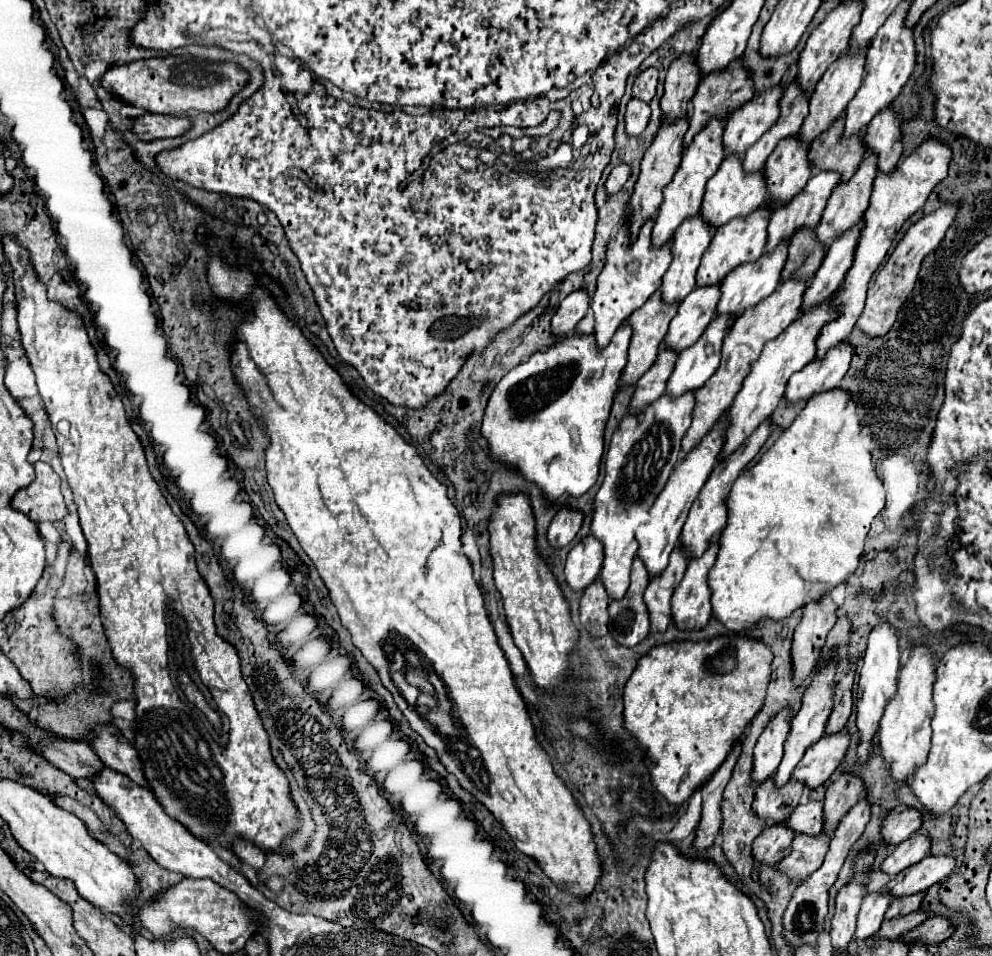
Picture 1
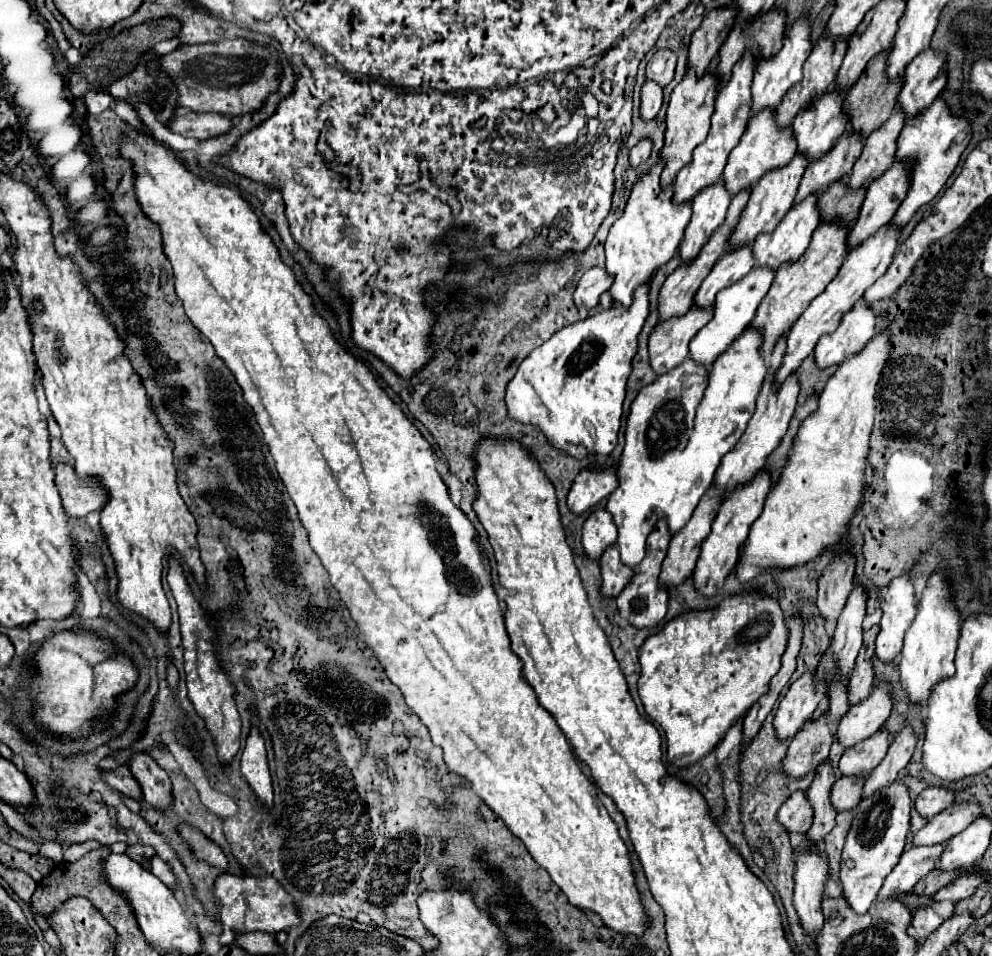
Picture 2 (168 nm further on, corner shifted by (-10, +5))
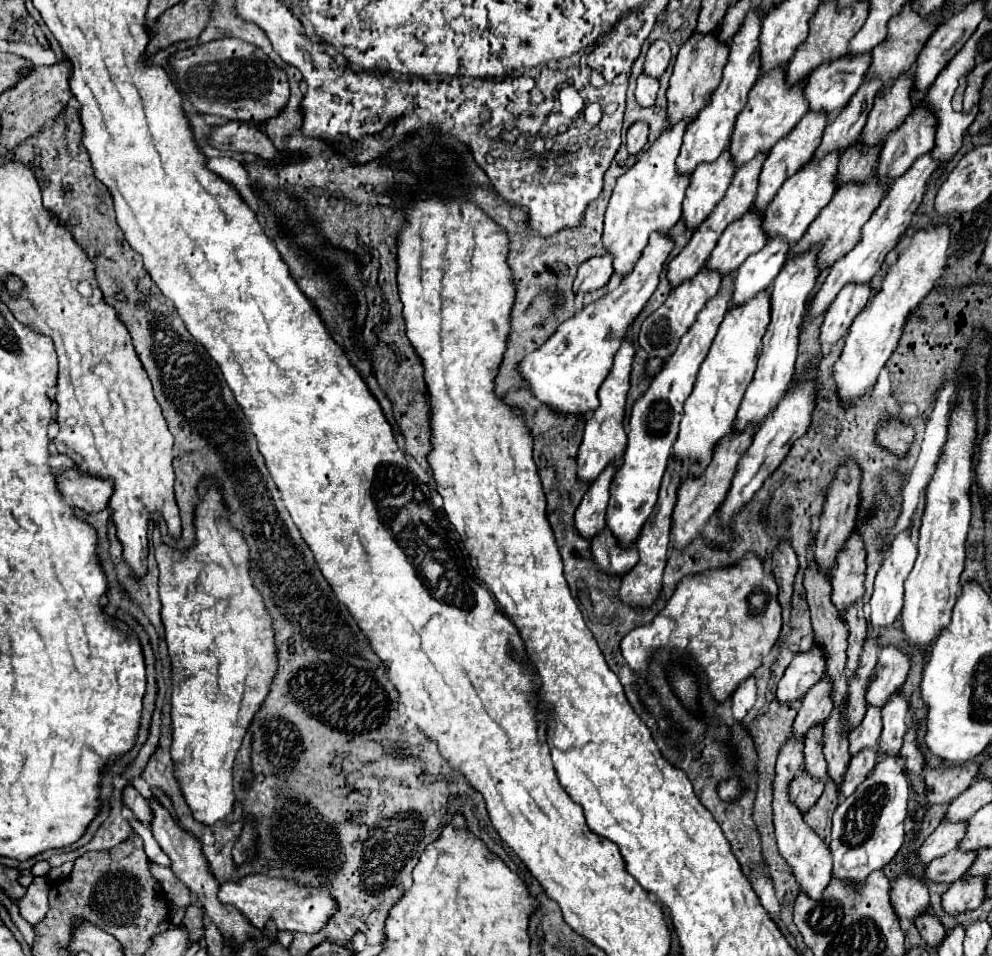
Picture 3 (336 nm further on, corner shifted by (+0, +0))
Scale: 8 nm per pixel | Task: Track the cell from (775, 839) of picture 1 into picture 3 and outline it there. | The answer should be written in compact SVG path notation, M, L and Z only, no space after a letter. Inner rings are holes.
M800 773L790 783L790 801L804 815L818 801L822 791L824 791L824 781L818 781L818 779L814 779L814 777L806 775L806 773Z

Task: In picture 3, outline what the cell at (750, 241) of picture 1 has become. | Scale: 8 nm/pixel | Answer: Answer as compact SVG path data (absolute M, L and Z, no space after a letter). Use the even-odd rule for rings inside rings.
M808 113L806 117L802 117L798 127L792 129L790 135L786 135L782 141L778 141L778 145L774 145L774 149L768 153L768 157L762 165L760 177L758 177L758 191L756 191L756 199L752 205L756 211L764 211L766 205L774 199L774 195L782 187L782 183L786 181L786 177L792 177L798 169L802 169L812 159L816 147L820 145L826 123L828 123L828 119L822 113Z

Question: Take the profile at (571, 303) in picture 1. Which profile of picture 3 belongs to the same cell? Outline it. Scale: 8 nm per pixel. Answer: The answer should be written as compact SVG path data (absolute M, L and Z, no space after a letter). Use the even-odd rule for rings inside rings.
M610 255L588 259L586 263L582 263L578 267L578 275L574 279L574 293L584 295L584 293L590 293L590 291L604 287L608 283L612 271L614 269L612 269L612 257Z

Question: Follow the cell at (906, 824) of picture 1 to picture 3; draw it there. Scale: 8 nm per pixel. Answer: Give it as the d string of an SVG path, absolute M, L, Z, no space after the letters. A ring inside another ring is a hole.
M962 765L962 767L948 767L948 769L926 769L926 805L940 805L950 803L956 799L974 779L976 765Z

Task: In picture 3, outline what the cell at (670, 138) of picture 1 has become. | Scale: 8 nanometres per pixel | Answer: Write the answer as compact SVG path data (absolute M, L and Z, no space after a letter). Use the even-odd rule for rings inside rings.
M716 33L710 35L692 35L682 47L674 63L674 73L670 77L670 87L666 91L668 99L668 125L676 125L678 121L690 123L702 107L706 107L706 101L710 101L710 93L718 87L718 81L722 77L722 69L728 59L728 45L720 43L716 39Z

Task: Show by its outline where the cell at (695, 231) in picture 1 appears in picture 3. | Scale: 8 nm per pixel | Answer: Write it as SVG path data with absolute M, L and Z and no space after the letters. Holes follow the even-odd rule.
M726 151L722 153L722 157L718 157L718 161L710 165L700 165L692 173L682 207L682 219L688 229L698 229L714 211L714 207L722 201L734 177L734 171L736 169L730 161L730 153Z

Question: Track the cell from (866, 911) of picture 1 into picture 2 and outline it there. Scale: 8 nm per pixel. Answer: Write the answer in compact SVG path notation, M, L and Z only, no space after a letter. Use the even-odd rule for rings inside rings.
M944 842L932 844L932 846L912 846L912 848L908 848L902 854L896 868L886 876L878 900L910 892L922 876L926 876L928 872L932 872L936 868L936 862L940 860L944 848L946 848Z

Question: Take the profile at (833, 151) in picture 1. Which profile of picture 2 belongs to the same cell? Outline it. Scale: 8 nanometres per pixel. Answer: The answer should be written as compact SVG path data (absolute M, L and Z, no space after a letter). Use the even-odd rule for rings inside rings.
M884 50L884 52L876 54L868 62L868 66L864 68L862 76L858 78L858 82L848 90L848 96L846 96L846 102L844 102L844 108L850 114L852 130L860 132L862 138L868 138L868 132L878 128L884 120L888 120L888 116L892 116L892 112L896 110L896 104L898 104L898 94L900 94L900 86L904 82L904 76L898 76L894 80L886 76L888 52L890 50Z

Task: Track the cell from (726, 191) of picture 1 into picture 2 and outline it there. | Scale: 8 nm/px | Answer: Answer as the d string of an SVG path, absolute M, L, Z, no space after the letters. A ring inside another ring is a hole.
M770 108L756 112L750 118L748 128L744 130L744 134L740 138L740 144L728 156L728 164L724 168L724 182L726 182L728 192L734 196L742 188L754 186L762 174L766 174L772 168L780 168L780 166L788 164L788 160L792 160L794 154L796 154L796 138L794 138L792 128L790 126L778 126L776 112Z

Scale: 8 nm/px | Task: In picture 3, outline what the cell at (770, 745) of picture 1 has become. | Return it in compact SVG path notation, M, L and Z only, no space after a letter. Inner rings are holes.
M812 647L808 653L798 653L788 665L784 677L778 683L778 703L796 703L824 677L824 651Z

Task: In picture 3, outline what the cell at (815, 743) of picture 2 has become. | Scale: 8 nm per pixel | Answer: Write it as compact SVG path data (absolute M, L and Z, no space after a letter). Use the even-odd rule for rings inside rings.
M822 677L822 681L816 683L810 689L810 693L806 693L806 697L802 699L802 705L800 705L796 721L794 721L794 735L804 737L804 733L810 731L814 725L820 725L822 721L826 721L830 711L832 711L830 681L826 681L826 677Z

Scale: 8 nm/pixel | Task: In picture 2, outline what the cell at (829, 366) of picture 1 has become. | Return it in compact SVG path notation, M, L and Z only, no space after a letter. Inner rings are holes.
M860 298L852 310L848 310L838 328L832 334L820 336L814 352L816 352L816 364L820 368L842 364L844 358L854 356L864 348L864 342L870 340L870 336L876 334L874 330L876 316L872 306Z

